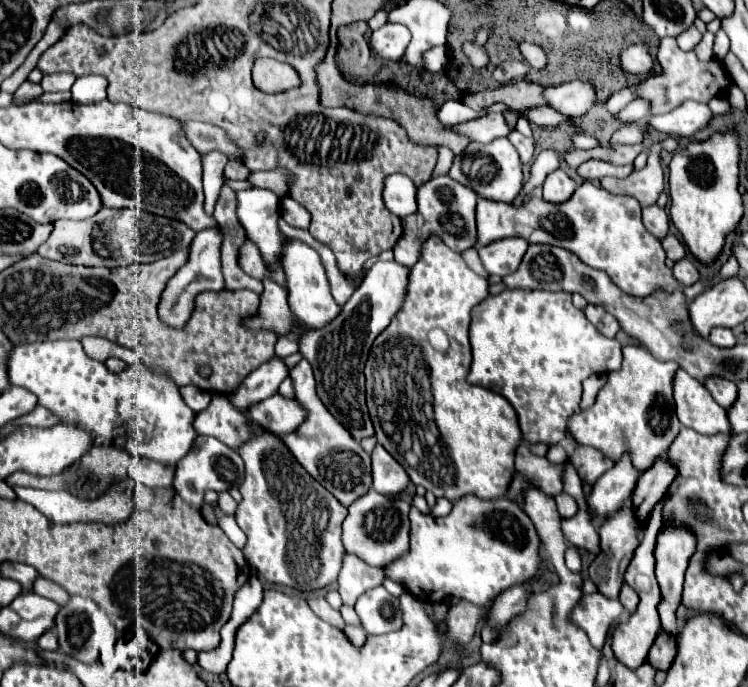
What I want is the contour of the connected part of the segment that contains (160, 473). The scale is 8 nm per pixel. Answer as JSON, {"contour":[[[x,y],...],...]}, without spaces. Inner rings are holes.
{"contour":[[[136,459],[128,469],[128,477],[144,487],[172,487],[172,467],[160,467],[150,459]]]}

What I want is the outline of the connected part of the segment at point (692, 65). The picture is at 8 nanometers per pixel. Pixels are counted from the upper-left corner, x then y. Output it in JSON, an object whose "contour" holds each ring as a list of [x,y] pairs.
{"contour":[[[664,37],[658,49],[658,61],[662,63],[662,73],[648,77],[646,81],[638,85],[630,85],[628,89],[636,93],[638,99],[646,99],[650,103],[650,113],[652,115],[662,115],[672,111],[676,103],[684,99],[692,99],[698,103],[708,103],[712,97],[722,95],[730,85],[732,79],[726,71],[726,67],[718,59],[710,61],[700,61],[694,51],[682,51],[676,43],[674,37]]]}

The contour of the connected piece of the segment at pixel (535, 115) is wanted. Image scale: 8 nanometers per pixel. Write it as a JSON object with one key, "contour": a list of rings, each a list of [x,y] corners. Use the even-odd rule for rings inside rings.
{"contour":[[[544,107],[540,111],[528,111],[526,117],[530,119],[530,123],[536,125],[562,125],[562,123],[572,123],[572,119],[560,111],[554,111],[552,107]]]}

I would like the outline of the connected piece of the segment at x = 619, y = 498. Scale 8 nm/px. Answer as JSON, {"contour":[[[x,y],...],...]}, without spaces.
{"contour":[[[624,453],[622,459],[616,461],[616,465],[594,483],[592,495],[588,499],[588,507],[592,507],[596,517],[602,521],[604,515],[608,515],[608,511],[620,507],[624,499],[632,497],[638,477],[640,471],[632,465],[630,455]]]}

